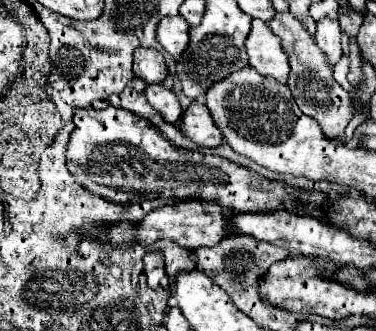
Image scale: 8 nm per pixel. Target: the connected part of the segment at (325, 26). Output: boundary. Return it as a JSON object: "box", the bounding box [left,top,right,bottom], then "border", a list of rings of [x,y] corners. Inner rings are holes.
{"box":[315,18,341,66],"border":[[[321,18],[317,20],[317,32],[315,32],[315,40],[319,44],[319,48],[327,54],[327,60],[331,66],[335,66],[335,62],[341,60],[341,28],[337,18]]]}

